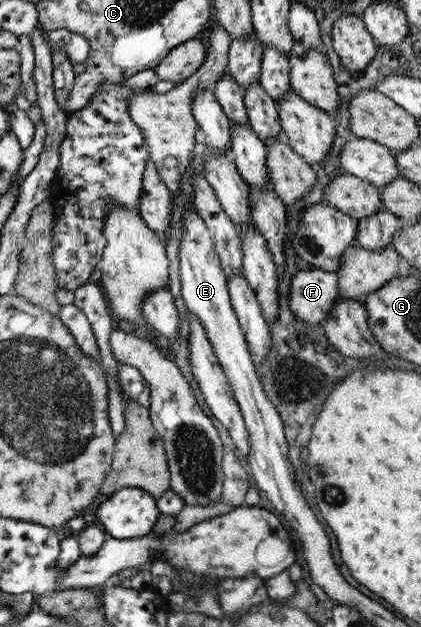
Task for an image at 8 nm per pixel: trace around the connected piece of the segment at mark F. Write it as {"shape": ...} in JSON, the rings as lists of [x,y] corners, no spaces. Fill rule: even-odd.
{"shape":[[[319,268],[316,271],[294,273],[288,292],[290,311],[306,323],[322,323],[330,315],[336,299],[341,297],[337,272]]]}

